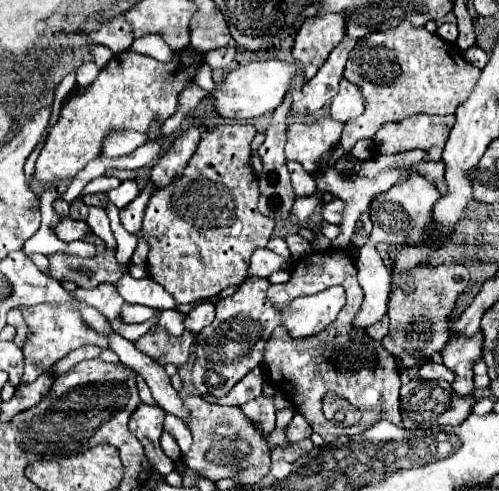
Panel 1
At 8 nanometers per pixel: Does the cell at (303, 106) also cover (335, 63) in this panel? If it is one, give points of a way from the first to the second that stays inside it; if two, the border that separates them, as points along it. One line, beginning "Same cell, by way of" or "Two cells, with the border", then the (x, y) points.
Same cell, by way of (318, 86)

